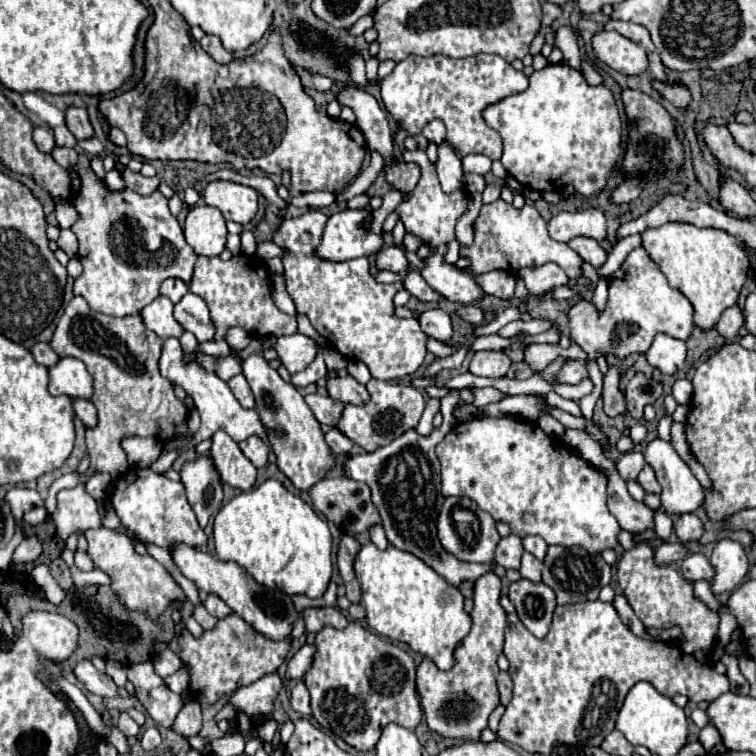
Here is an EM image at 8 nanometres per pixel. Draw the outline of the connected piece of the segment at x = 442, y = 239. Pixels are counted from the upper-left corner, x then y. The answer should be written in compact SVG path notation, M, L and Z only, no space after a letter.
M408 150L408 162L418 162L420 168L422 168L422 174L424 174L424 192L422 192L422 198L410 198L408 202L402 202L400 198L384 198L382 206L370 214L370 222L372 224L368 228L372 232L376 232L376 234L382 234L382 224L384 224L386 216L396 210L400 214L400 220L406 226L406 232L416 234L422 242L430 242L434 246L452 242L454 240L454 224L464 214L464 210L468 206L468 196L462 190L452 192L450 196L446 196L442 192L442 188L438 184L438 178L436 178L436 168L430 164L430 160L428 160L428 156L426 156L424 150L416 150L416 152Z

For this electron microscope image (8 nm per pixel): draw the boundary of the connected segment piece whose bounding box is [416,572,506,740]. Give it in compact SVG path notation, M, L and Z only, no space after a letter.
M488 572L476 580L474 586L474 610L472 630L456 650L456 666L448 672L438 670L430 660L422 660L416 674L416 686L420 694L420 706L430 730L452 740L480 740L482 730L488 726L490 712L500 704L496 676L498 656L502 654L506 612L500 605L501 580Z

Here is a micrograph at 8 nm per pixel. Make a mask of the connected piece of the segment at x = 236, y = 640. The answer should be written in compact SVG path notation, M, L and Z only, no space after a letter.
M330 582L328 590L322 598L310 600L308 596L294 596L292 602L294 602L294 608L298 612L298 618L294 622L292 634L284 640L278 640L278 642L256 632L238 614L230 614L230 616L218 620L216 628L204 632L204 636L200 640L196 640L188 630L184 630L178 638L178 644L180 644L180 658L188 666L190 676L192 676L190 686L198 692L204 692L206 702L214 704L220 696L224 696L224 694L240 688L240 686L248 686L248 684L256 682L258 678L262 678L266 674L276 672L278 666L286 660L286 654L290 650L292 640L306 632L304 620L302 620L302 610L316 608L316 606L336 606L336 584Z

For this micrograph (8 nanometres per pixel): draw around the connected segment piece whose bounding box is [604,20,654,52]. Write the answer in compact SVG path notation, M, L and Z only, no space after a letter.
M608 20L604 30L616 30L618 34L626 36L628 40L640 44L646 52L654 52L654 44L650 40L650 32L646 32L646 28L642 28L640 24L634 22L622 22L622 20Z

